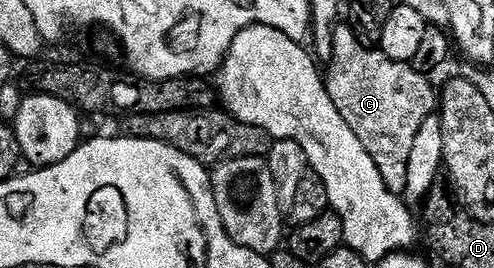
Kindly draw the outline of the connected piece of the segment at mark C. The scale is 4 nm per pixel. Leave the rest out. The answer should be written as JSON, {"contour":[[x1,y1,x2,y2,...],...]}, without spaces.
{"contour":[[346,25,334,28,332,55,326,67,327,93,337,113,345,125,357,133,388,189,394,195,402,196,407,189,409,152,413,150,417,129,421,129,428,115,437,107,436,88,434,91,427,80,430,78,410,63,394,63,385,58,382,51,362,47]]}

